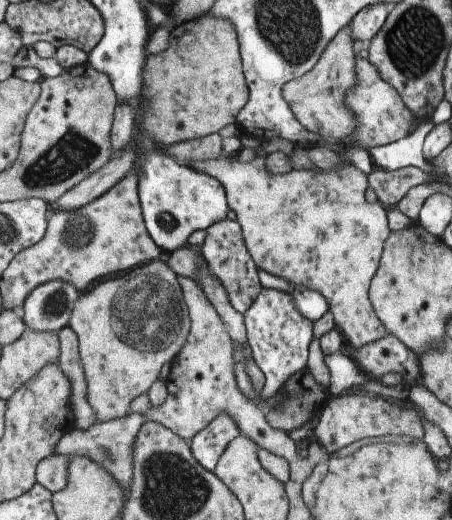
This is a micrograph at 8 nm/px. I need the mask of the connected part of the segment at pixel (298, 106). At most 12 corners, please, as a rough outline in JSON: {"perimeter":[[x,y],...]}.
{"perimeter":[[342,27],[281,90],[307,131],[338,142],[358,120],[354,41]]}

